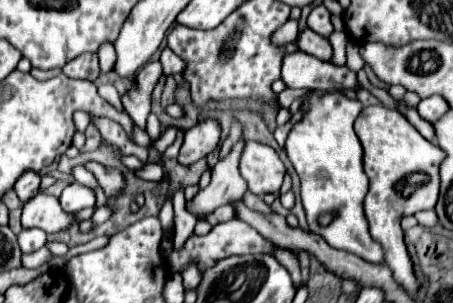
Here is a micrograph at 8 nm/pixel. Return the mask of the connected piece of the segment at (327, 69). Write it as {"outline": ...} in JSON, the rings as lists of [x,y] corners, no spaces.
{"outline":[[[288,52],[282,60],[282,80],[288,88],[306,90],[330,90],[330,88],[358,88],[356,74],[346,66],[334,66],[330,62],[308,56],[306,52]]]}

